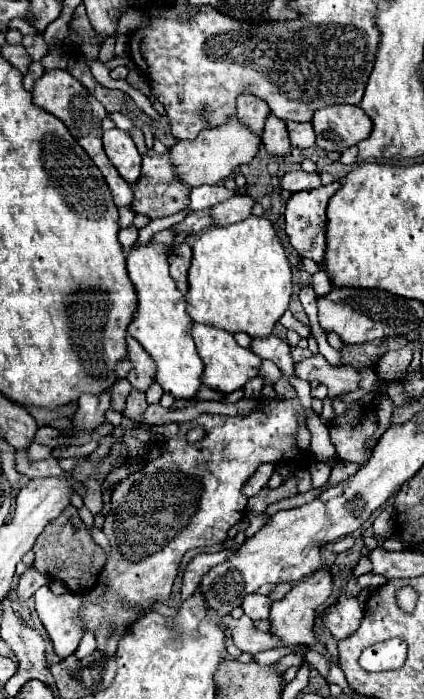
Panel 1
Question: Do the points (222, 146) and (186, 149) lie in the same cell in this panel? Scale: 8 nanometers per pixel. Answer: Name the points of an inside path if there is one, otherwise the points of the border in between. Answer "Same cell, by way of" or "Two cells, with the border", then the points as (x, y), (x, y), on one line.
Same cell, by way of (204, 148)

